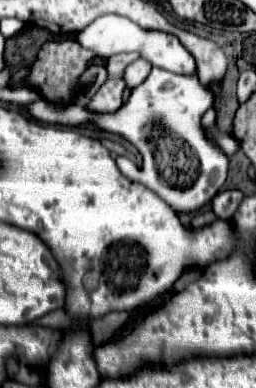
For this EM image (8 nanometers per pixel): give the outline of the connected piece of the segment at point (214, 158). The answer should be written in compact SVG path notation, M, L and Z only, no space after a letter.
M153 67L147 79L141 85L133 87L129 99L113 113L95 113L79 105L57 107L43 99L31 101L27 105L27 111L31 117L43 123L63 127L91 123L101 131L121 135L143 157L141 183L159 193L159 197L175 211L195 211L219 193L229 171L229 157L207 139L201 127L201 117L211 105L213 93L203 89L197 77L175 75L165 69Z

